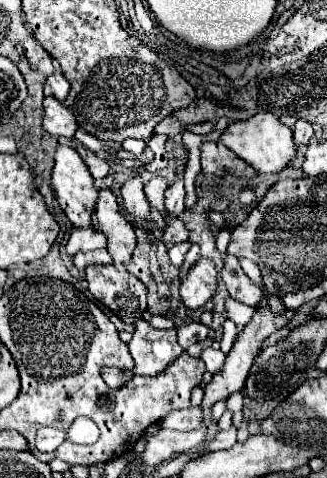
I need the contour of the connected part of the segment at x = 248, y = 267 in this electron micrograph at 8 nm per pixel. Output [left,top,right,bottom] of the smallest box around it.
[239,258,261,288]

